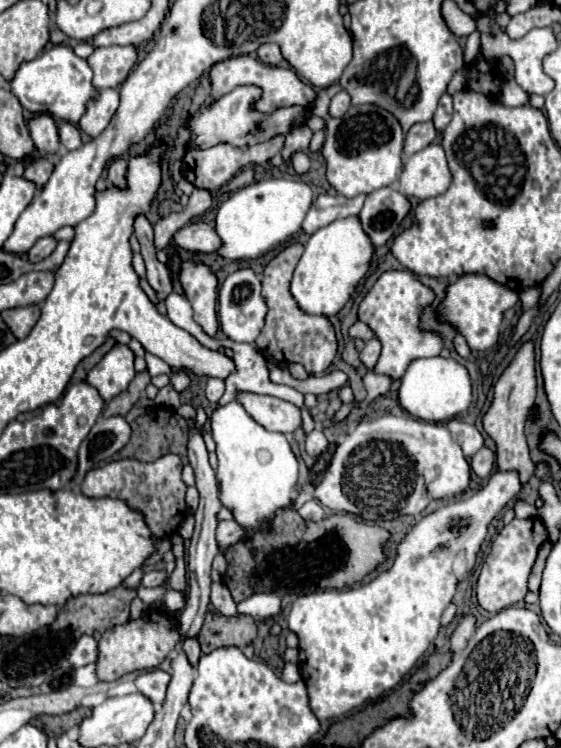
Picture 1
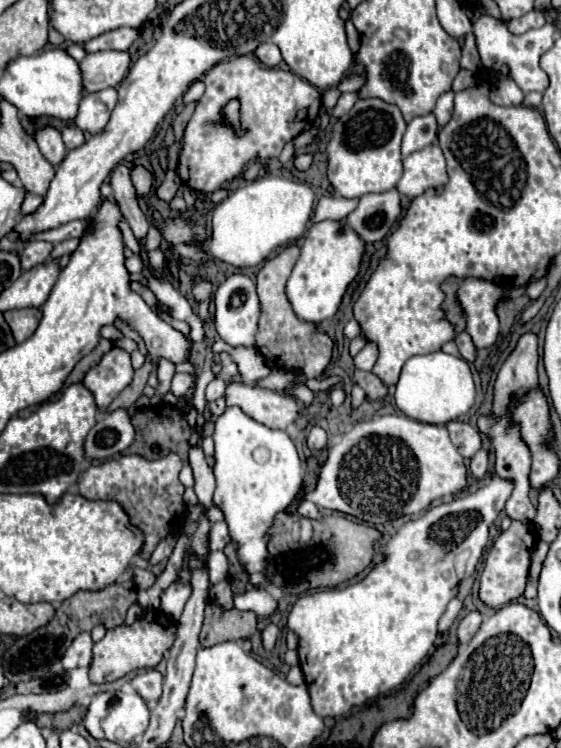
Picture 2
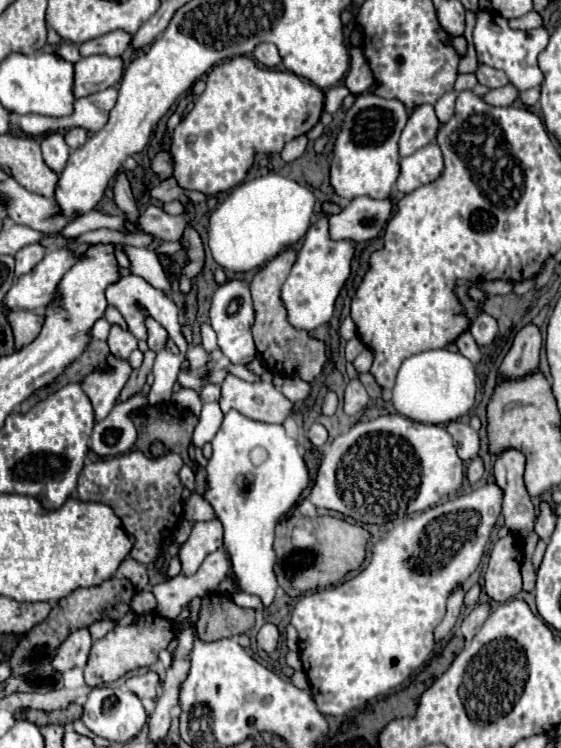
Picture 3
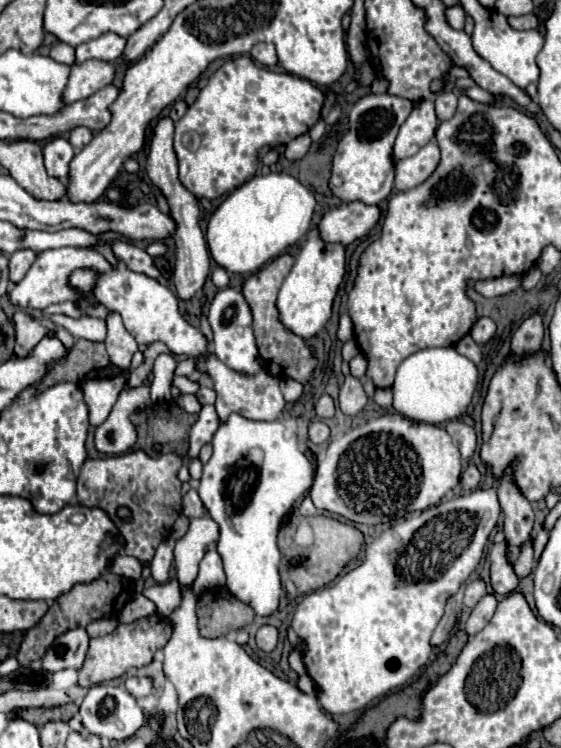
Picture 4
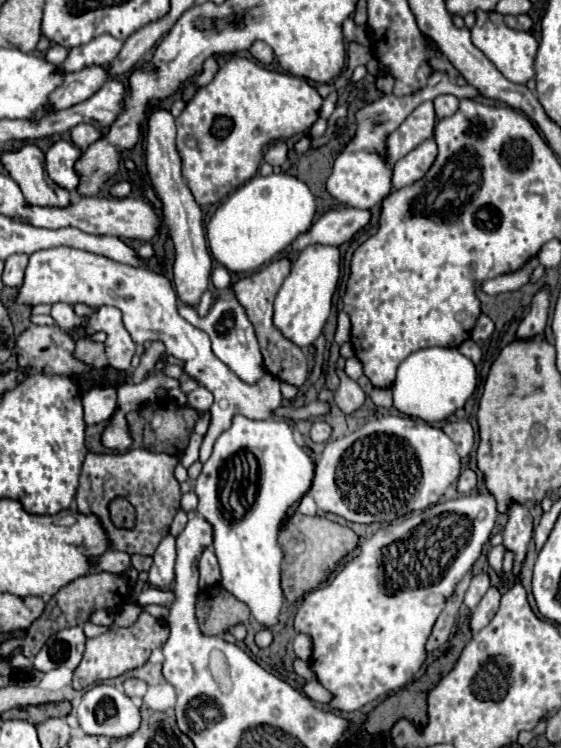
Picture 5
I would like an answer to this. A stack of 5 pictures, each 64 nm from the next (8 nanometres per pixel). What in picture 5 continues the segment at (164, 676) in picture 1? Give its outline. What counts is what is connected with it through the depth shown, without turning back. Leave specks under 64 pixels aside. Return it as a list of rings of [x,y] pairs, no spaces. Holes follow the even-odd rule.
[[[128,678],[124,682],[124,692],[130,698],[142,698],[146,694],[146,688],[148,688],[148,684],[144,680],[140,680],[140,678]]]

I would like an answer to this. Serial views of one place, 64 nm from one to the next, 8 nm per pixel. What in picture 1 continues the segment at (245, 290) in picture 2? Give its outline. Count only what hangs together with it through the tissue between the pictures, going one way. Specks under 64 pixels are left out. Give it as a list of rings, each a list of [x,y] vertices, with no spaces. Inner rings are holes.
[[[240,268],[234,274],[230,274],[218,292],[218,300],[220,300],[220,328],[222,332],[234,340],[234,342],[248,342],[252,344],[256,340],[256,336],[260,334],[260,330],[264,328],[264,316],[268,314],[268,306],[264,304],[264,296],[262,296],[262,284],[258,274],[252,268]]]

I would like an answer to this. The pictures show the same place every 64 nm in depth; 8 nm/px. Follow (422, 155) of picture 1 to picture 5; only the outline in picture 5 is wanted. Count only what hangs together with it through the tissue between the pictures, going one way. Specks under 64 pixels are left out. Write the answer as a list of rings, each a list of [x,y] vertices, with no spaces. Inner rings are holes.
[[[430,138],[394,164],[394,170],[392,170],[394,188],[404,188],[404,186],[420,180],[420,176],[426,176],[428,168],[434,164],[434,160],[436,160],[436,142],[434,142],[434,138]]]

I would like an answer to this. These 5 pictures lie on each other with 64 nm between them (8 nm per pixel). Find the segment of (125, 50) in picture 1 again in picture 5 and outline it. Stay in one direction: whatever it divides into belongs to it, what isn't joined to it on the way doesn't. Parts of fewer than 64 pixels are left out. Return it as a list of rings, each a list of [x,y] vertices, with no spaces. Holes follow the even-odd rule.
[[[104,66],[82,68],[80,72],[66,74],[62,88],[56,88],[50,96],[52,110],[64,110],[78,102],[88,100],[96,90],[100,90],[104,86],[104,82],[108,78],[110,78],[110,74]]]

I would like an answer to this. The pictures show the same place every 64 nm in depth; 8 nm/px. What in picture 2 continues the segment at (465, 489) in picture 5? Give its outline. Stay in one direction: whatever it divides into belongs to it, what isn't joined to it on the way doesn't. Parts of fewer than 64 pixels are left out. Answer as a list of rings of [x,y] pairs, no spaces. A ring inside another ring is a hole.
[[[478,450],[478,452],[472,456],[470,472],[472,472],[476,478],[484,478],[484,476],[486,476],[486,472],[488,472],[488,466],[490,466],[488,452],[486,452],[486,450]]]

